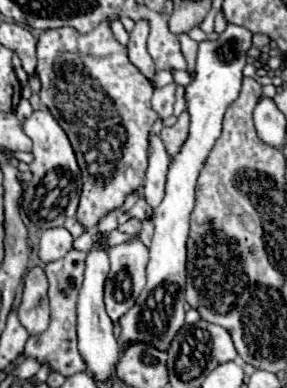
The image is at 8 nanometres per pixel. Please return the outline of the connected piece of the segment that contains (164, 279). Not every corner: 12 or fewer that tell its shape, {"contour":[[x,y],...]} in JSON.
{"contour":[[252,32],[202,42],[190,134],[152,214],[148,282],[120,346],[166,352],[184,326],[196,178],[236,100]]}

